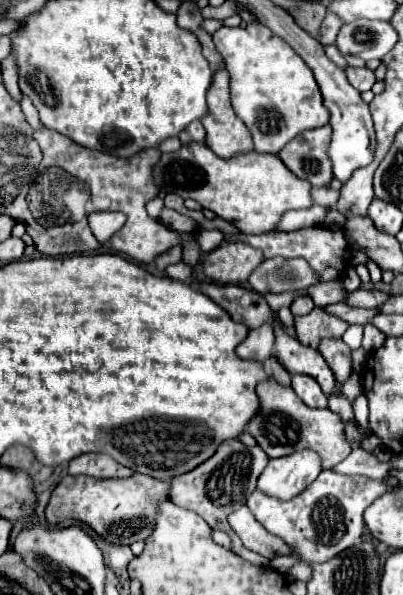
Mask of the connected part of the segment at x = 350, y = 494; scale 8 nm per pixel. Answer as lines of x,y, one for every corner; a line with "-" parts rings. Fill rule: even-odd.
325,470
323,474
317,476
315,482
307,486
307,490
303,490
291,502
275,502
273,498
267,498
265,494
259,494
259,490
255,490
255,494
251,494
251,498
247,500
247,506
263,528
283,538
285,544
289,544
295,550
293,556
279,556
270,561
271,568
285,574
291,566
299,562
321,564
335,558
339,552
351,548
365,532
363,512
379,496
383,496
385,490
387,486
383,484
383,480
371,480
365,476
341,476
333,470
-
315,504
317,504
317,526
313,520

